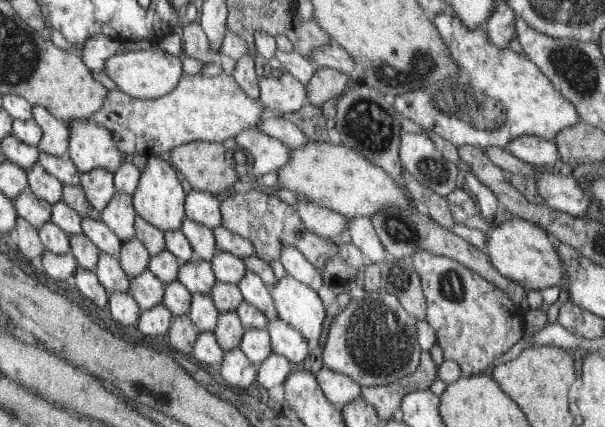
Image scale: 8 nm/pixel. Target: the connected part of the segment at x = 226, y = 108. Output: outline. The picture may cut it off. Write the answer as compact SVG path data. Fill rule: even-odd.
M183 73L178 87L166 96L132 98L119 89L109 91L103 108L87 119L114 133L114 140L125 154L159 156L191 142L222 142L245 130L258 130L265 113L261 99L251 98L232 74L208 76Z

